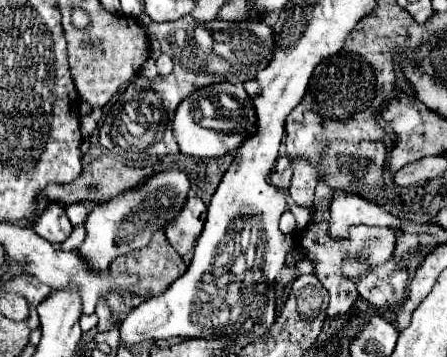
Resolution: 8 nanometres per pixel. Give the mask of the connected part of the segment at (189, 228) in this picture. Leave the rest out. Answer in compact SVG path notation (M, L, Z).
M189 196L177 218L171 220L171 224L167 224L165 236L183 258L193 252L195 240L199 238L205 224L205 216L207 206L199 198Z

